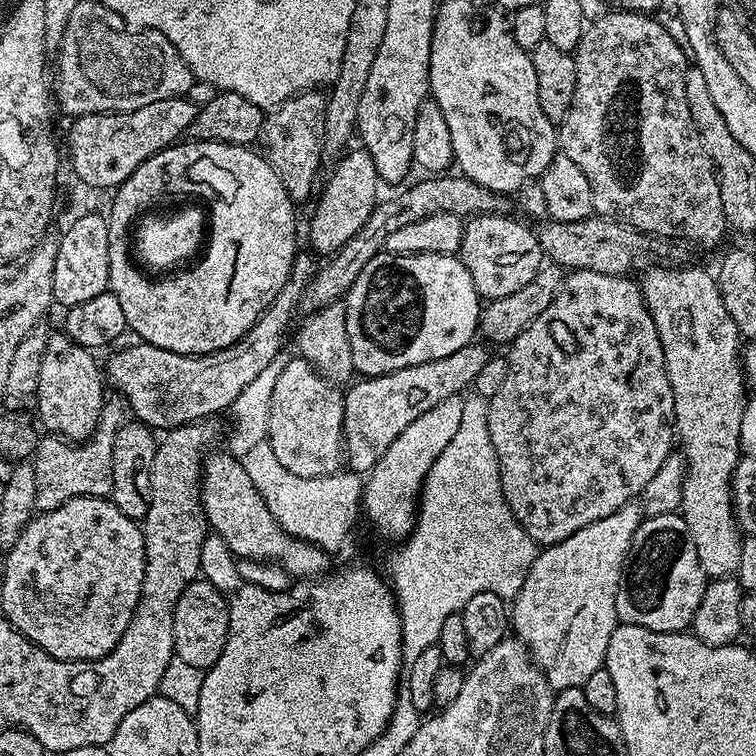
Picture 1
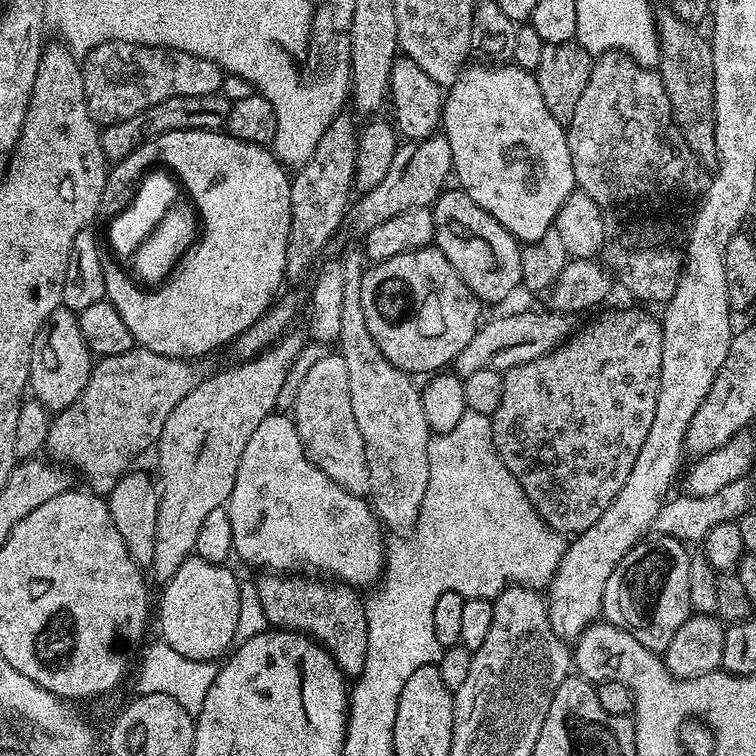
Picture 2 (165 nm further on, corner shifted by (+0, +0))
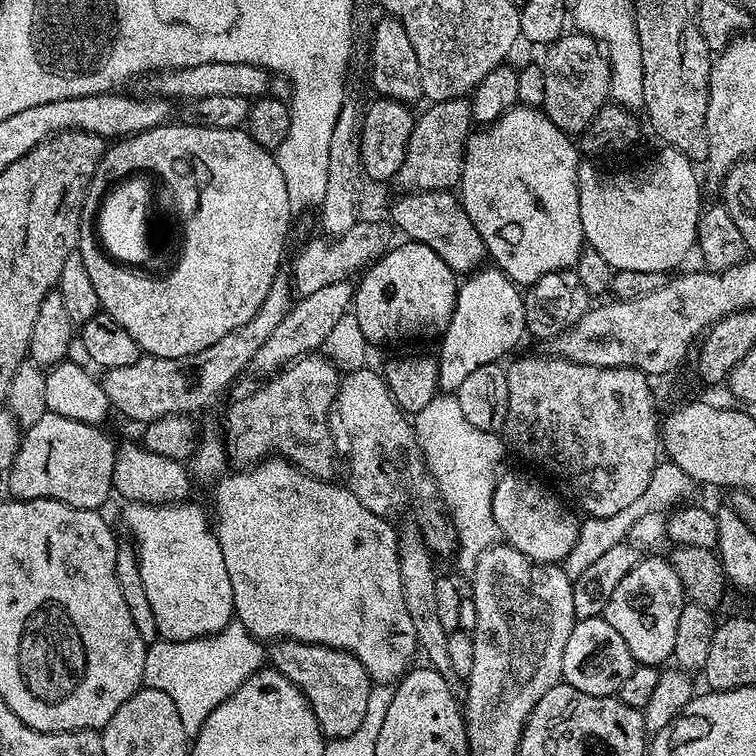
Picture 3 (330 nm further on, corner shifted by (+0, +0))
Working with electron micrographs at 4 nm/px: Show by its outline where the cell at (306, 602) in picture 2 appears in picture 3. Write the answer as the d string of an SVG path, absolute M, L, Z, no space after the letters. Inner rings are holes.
M273 640L267 645L266 660L271 667L290 678L290 682L294 682L294 686L302 690L309 706L314 710L314 718L318 718L320 731L328 740L346 738L354 734L354 730L358 730L358 725L366 714L374 681L366 666L362 666L362 662L354 658L354 654L325 644Z

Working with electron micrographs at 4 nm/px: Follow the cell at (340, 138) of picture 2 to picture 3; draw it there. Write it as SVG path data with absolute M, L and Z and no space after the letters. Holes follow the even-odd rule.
M282 270L274 278L274 282L270 282L270 291L266 293L262 306L258 306L258 314L254 314L250 322L238 326L238 330L230 330L226 338L218 338L214 346L181 360L144 354L131 366L107 369L103 373L102 383L111 407L116 412L120 411L122 415L129 416L132 420L142 420L141 422L164 419L172 415L188 416L202 411L244 371L249 371L254 354L262 350L266 338L274 334L274 329L281 324L282 318L286 318L293 303L292 277Z

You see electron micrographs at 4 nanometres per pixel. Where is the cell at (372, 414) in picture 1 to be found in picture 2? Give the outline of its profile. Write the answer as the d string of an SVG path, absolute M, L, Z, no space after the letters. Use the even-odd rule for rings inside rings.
M551 310L543 311L512 312L509 316L498 317L497 320L485 319L477 327L474 338L470 338L470 342L466 342L465 348L456 355L454 361L456 375L463 378L470 374L475 374L477 370L494 370L503 374L514 366L522 366L526 362L534 362L534 358L542 358L546 354L550 354L558 345L563 344L572 335L574 323L572 324L573 317L571 315Z

